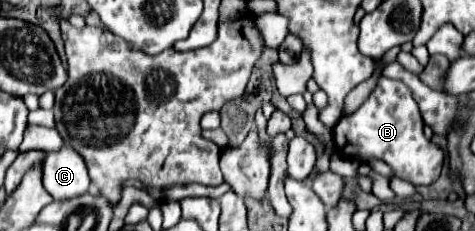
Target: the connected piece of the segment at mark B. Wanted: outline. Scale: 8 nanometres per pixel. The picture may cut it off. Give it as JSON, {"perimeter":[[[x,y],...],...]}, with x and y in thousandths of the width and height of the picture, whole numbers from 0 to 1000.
{"perimeter":[[[800,329],[762,459],[745,494],[728,494],[712,519],[699,554],[699,597],[716,675],[754,701],[775,701],[779,684],[808,693],[829,727],[838,771],[888,805],[922,779],[935,701],[935,658],[893,597],[888,554],[893,528],[867,390],[842,346]]]}

